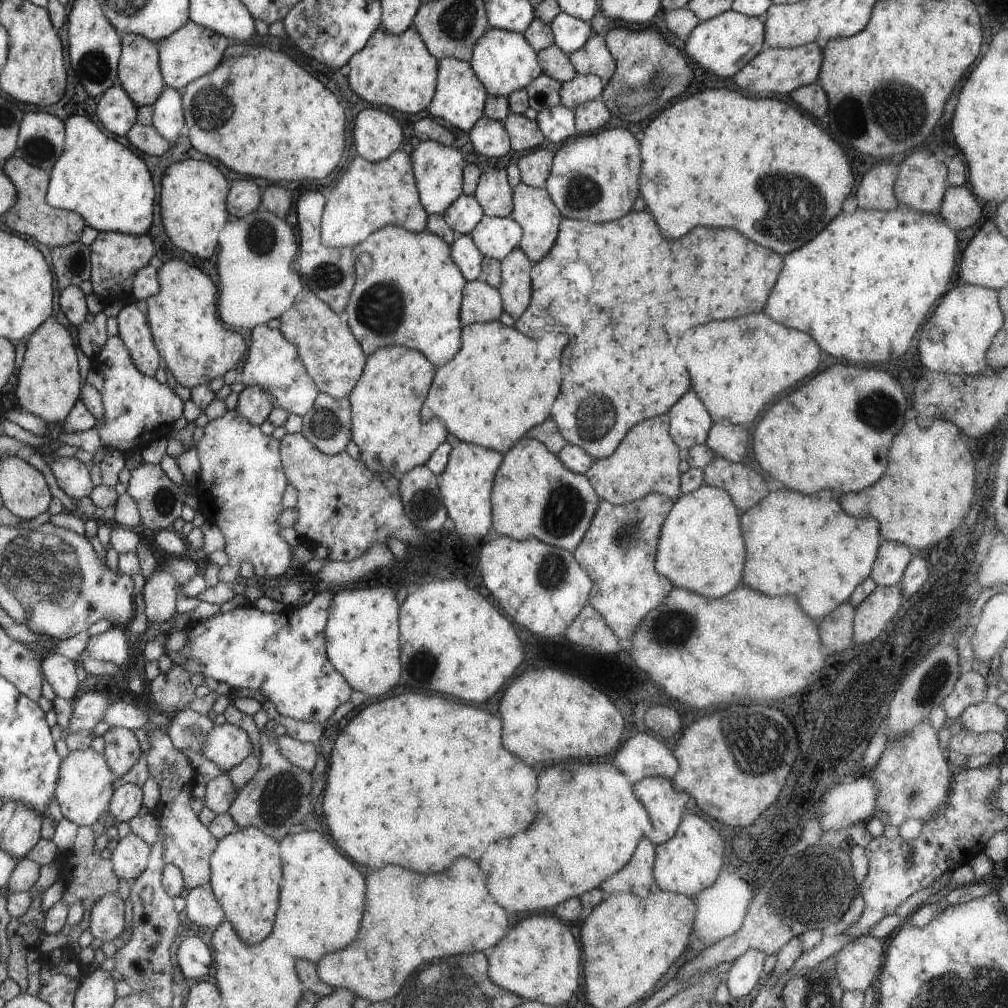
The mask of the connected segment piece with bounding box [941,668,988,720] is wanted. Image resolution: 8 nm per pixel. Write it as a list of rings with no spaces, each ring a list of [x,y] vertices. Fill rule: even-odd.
[[[975,668],[961,674],[957,680],[956,688],[941,702],[947,718],[955,720],[968,706],[984,701],[987,690],[984,676],[980,675]]]

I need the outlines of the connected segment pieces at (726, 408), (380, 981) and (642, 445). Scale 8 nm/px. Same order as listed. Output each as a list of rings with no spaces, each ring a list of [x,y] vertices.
[[[764,312],[696,326],[694,330],[686,332],[686,338],[682,338],[682,342],[678,342],[678,354],[686,358],[686,366],[690,366],[690,374],[694,374],[694,392],[702,398],[713,422],[743,427],[752,424],[782,392],[812,376],[820,366],[822,351],[817,341],[812,340],[806,332],[780,326],[772,322]]]
[[[458,858],[450,870],[430,876],[404,870],[400,866],[384,866],[370,872],[366,882],[370,882],[370,898],[366,898],[366,922],[362,922],[362,934],[358,934],[358,942],[354,942],[354,946],[345,946],[346,950],[326,953],[317,962],[320,980],[333,989],[349,990],[373,1003],[391,1002],[394,1001],[392,996],[398,994],[408,976],[426,962],[454,954],[482,952],[508,934],[507,910],[494,902],[484,884],[482,870],[468,858]]]
[[[668,416],[639,422],[626,433],[624,440],[610,456],[596,459],[585,472],[605,501],[621,505],[648,493],[668,495],[677,501],[683,494],[682,477],[686,474],[687,450],[682,450],[669,430]]]

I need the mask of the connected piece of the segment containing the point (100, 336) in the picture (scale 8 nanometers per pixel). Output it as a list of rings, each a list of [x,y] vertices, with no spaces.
[[[102,308],[94,318],[93,322],[84,322],[75,327],[75,333],[78,333],[78,346],[87,356],[87,363],[91,363],[97,352],[104,346],[107,341],[108,333],[106,332],[106,314]]]

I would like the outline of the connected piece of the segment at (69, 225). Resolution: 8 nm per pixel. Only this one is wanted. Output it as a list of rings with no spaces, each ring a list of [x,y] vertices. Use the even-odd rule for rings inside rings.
[[[20,157],[9,158],[4,163],[5,171],[13,178],[19,190],[17,205],[6,214],[6,223],[14,232],[30,236],[42,244],[50,247],[66,246],[79,241],[82,229],[86,225],[85,219],[74,211],[55,209],[45,198],[45,191],[49,186],[49,171],[34,166]]]

